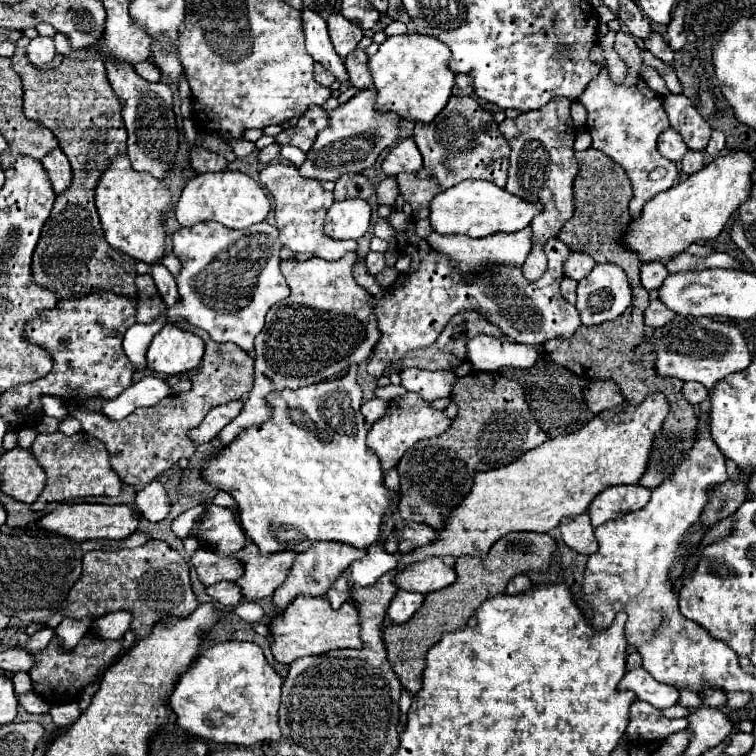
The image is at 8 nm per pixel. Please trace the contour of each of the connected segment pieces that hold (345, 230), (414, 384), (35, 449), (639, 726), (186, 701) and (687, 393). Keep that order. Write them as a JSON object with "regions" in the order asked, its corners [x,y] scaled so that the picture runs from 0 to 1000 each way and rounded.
{"regions":[[[[483,265],[443,267],[430,288],[427,310],[443,317],[475,317],[491,291],[491,272]]],[[[538,487],[530,492],[530,508],[541,519],[552,519],[562,532],[594,526],[604,497],[597,489],[557,489]]],[[[81,571],[49,574],[46,585],[41,587],[41,601],[49,606],[62,627],[62,640],[57,651],[41,667],[41,675],[46,677],[57,675],[60,667],[67,664],[89,664],[112,656],[155,656],[160,648],[160,635],[144,616],[139,587],[118,577],[115,571],[102,571],[97,577],[86,577]]],[[[843,926],[835,934],[835,955],[829,960],[829,976],[835,984],[856,984],[872,976],[882,976],[890,968],[909,963],[906,950],[880,950],[872,937]]],[[[287,849],[271,857],[234,902],[224,934],[234,944],[234,958],[290,984],[335,987],[351,979],[369,979],[366,939],[374,897],[353,878],[345,857],[335,849]]],[[[906,505],[906,508],[903,508],[903,524],[906,524],[917,537],[925,537],[925,534],[938,524],[938,519],[935,519],[935,513],[930,513],[930,508],[925,508],[925,505]]]]}

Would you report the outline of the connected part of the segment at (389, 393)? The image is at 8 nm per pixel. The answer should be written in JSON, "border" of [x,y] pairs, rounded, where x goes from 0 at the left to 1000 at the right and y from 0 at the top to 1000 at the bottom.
{"border":[[[515,508],[515,511],[509,511],[509,513],[499,513],[499,519],[496,519],[496,524],[499,526],[507,526],[507,529],[520,529],[520,526],[525,526],[525,524],[530,524],[530,521],[536,521],[538,516],[528,508],[528,511],[520,511],[520,508]]]}

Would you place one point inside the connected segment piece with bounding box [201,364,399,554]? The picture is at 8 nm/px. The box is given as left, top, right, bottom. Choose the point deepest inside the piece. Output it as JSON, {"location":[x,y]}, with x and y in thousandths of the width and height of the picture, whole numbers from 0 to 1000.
{"location":[405,627]}

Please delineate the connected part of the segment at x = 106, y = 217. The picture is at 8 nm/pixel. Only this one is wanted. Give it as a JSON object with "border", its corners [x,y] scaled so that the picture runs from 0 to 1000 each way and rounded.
{"border":[[[157,204],[147,212],[144,222],[128,241],[126,270],[134,286],[139,315],[152,331],[168,333],[173,341],[192,349],[205,349],[216,341],[221,312],[213,286],[224,278],[226,270],[226,254],[216,238],[192,228],[179,228],[168,204]]]}

